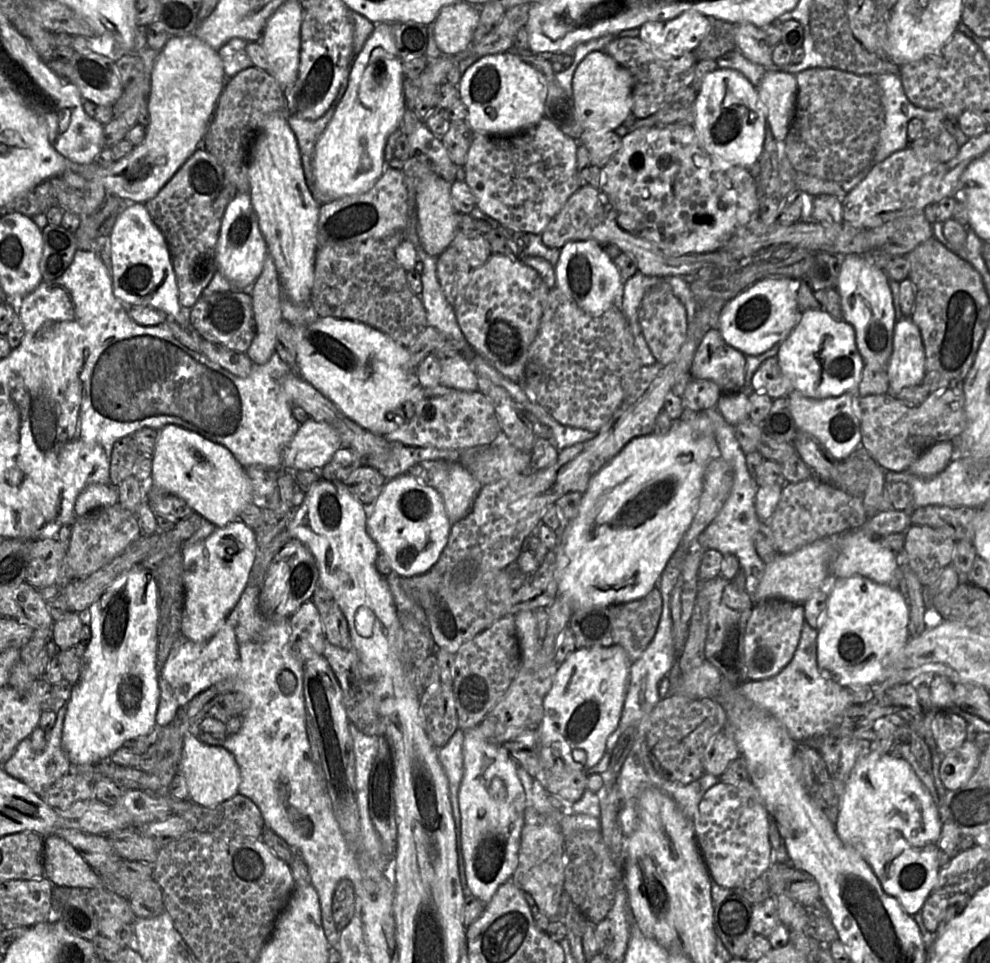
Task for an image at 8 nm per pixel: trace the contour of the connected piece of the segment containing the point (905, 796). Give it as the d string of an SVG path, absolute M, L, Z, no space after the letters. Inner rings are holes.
M870 752L856 762L846 781L835 828L838 836L865 859L883 890L895 897L907 914L912 916L921 910L933 891L940 871L942 823L940 808L904 758Z

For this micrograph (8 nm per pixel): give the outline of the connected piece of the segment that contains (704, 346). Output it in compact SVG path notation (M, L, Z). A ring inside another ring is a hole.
M718 328L708 330L695 352L690 376L711 380L722 393L740 392L745 386L746 356L729 346Z

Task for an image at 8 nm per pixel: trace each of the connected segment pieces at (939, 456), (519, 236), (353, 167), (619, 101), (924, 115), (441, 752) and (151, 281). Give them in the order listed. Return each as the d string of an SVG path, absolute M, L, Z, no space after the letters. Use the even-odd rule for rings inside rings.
M942 441L926 450L908 470L923 477L934 476L943 471L956 455L956 445L953 441Z
M500 226L485 234L492 254L502 254L522 260L525 256L542 257L555 266L560 249L546 246L541 234L520 232Z
M391 23L376 24L361 51L355 55L350 69L348 86L330 122L319 137L313 159L314 188L317 201L327 203L346 196L362 194L371 189L386 168L384 148L389 136L401 128L407 110L404 97L402 59L398 55Z
M603 50L589 53L573 76L573 99L584 130L614 131L633 113L632 74Z
M892 73L878 74L875 77L880 91L881 101L884 108L884 126L881 130L880 140L878 147L873 158L873 163L879 163L885 160L894 152L905 149L910 145L907 136L908 123L913 118L919 118L921 120L941 119L941 122L945 124L947 118L957 119L956 116L950 116L941 110L926 110L914 105L907 97L900 75Z
M458 728L449 741L437 748L438 759L445 771L449 783L449 796L456 832L461 842L461 813L459 807L459 789L464 773L463 743L464 730Z
M128 203L117 218L109 239L113 294L127 307L149 305L165 312L167 316L177 316L182 306L178 299L177 279L169 248L145 203Z

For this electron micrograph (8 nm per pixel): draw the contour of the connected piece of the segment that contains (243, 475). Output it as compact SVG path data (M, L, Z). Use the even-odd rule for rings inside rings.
M168 424L168 425L165 425L165 426L164 426L164 427L163 427L163 428L161 428L161 429L160 429L160 430L159 430L159 431L158 431L158 436L157 436L157 440L156 440L156 443L155 443L155 449L154 449L154 452L153 452L153 455L152 455L152 457L151 457L151 458L152 458L152 472L151 472L151 476L150 476L150 478L149 478L149 483L150 483L150 487L149 487L149 491L148 491L148 492L147 492L147 493L146 493L146 495L147 495L147 496L148 496L148 495L149 495L149 492L150 492L150 490L151 490L151 488L157 488L157 489L160 489L160 490L163 490L163 491L165 491L165 492L167 492L167 493L170 493L170 494L173 494L173 495L175 495L175 496L178 496L178 497L180 497L180 498L182 498L182 499L183 499L183 500L184 500L184 501L185 501L185 502L186 502L186 503L187 503L187 504L188 504L188 505L189 505L189 506L190 506L190 507L191 507L191 509L192 509L192 510L194 510L194 512L196 512L196 513L197 513L197 514L199 514L199 515L201 515L201 516L202 516L202 517L203 517L203 518L204 518L204 519L206 519L206 520L208 520L208 521L209 521L209 522L211 522L211 523L212 523L212 524L213 524L213 525L214 525L214 526L215 526L215 527L216 527L216 528L219 528L219 527L223 527L223 526L225 526L225 525L227 525L227 524L228 524L228 523L231 523L231 522L234 522L234 521L236 521L236 520L238 520L238 518L239 518L239 515L240 515L240 514L241 514L241 513L242 513L242 512L243 512L243 511L244 511L244 510L245 510L245 509L246 509L246 508L247 508L247 507L249 507L249 506L250 506L250 505L251 505L251 504L253 504L253 503L254 503L254 496L253 496L253 487L252 487L252 484L251 484L251 481L250 481L250 479L249 479L249 477L248 477L248 475L247 475L247 472L246 472L246 469L245 469L245 467L244 467L244 466L242 466L242 465L241 465L241 464L240 464L240 463L239 463L239 462L238 462L238 461L237 461L237 460L236 460L236 458L235 458L235 457L234 457L234 455L233 455L233 454L232 454L232 453L231 453L231 451L230 451L230 450L228 450L228 449L227 449L227 448L226 448L226 447L224 447L224 446L222 446L222 445L220 445L220 444L217 444L217 443L215 443L215 442L212 442L212 441L210 441L210 440L208 440L208 439L206 439L206 438L204 438L204 437L203 437L203 436L201 436L201 435L199 435L199 434L198 434L198 433L196 433L196 432L193 432L193 431L190 431L190 430L187 430L187 429L185 429L185 428L182 428L182 427L180 427L180 426L177 426L177 425L174 425L174 424Z

